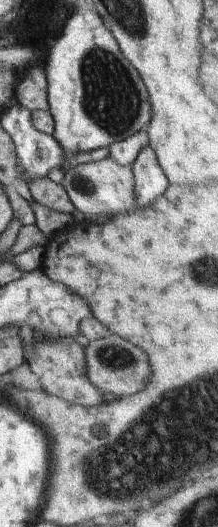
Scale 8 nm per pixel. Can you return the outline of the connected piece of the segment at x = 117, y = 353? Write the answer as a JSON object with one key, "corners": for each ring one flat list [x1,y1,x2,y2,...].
{"corners":[[109,333,100,340,90,342,85,350,87,362,87,377,98,389,104,393,114,393,114,395,134,395,144,389,144,385,150,379,150,365,148,365,148,355,136,347,134,343,124,340,115,334]]}

